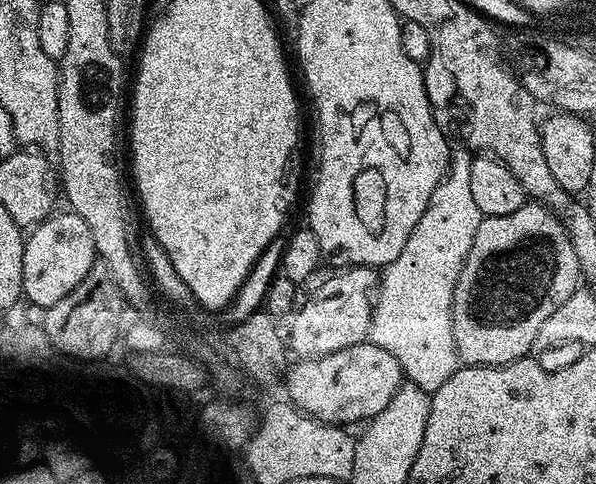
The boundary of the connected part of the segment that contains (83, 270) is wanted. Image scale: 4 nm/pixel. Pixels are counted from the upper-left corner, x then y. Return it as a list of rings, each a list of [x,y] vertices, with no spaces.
[[[51,213],[50,217],[33,227],[25,235],[22,247],[22,294],[39,308],[56,304],[56,300],[68,296],[68,292],[88,276],[96,260],[95,242],[88,224],[79,214],[58,213]]]

